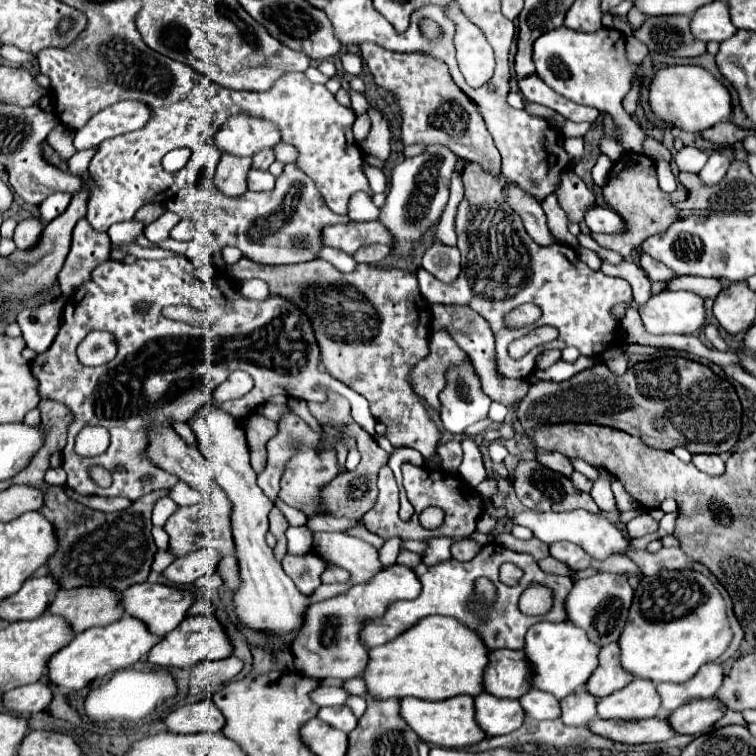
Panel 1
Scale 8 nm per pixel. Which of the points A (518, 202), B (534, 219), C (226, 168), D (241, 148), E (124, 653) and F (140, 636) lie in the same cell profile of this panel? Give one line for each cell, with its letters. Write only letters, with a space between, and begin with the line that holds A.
A B
C
D
E F

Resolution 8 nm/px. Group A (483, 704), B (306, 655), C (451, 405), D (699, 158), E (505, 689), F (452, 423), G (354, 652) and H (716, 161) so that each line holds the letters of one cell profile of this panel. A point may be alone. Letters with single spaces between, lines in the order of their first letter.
A
B G
C F
D
E
H

